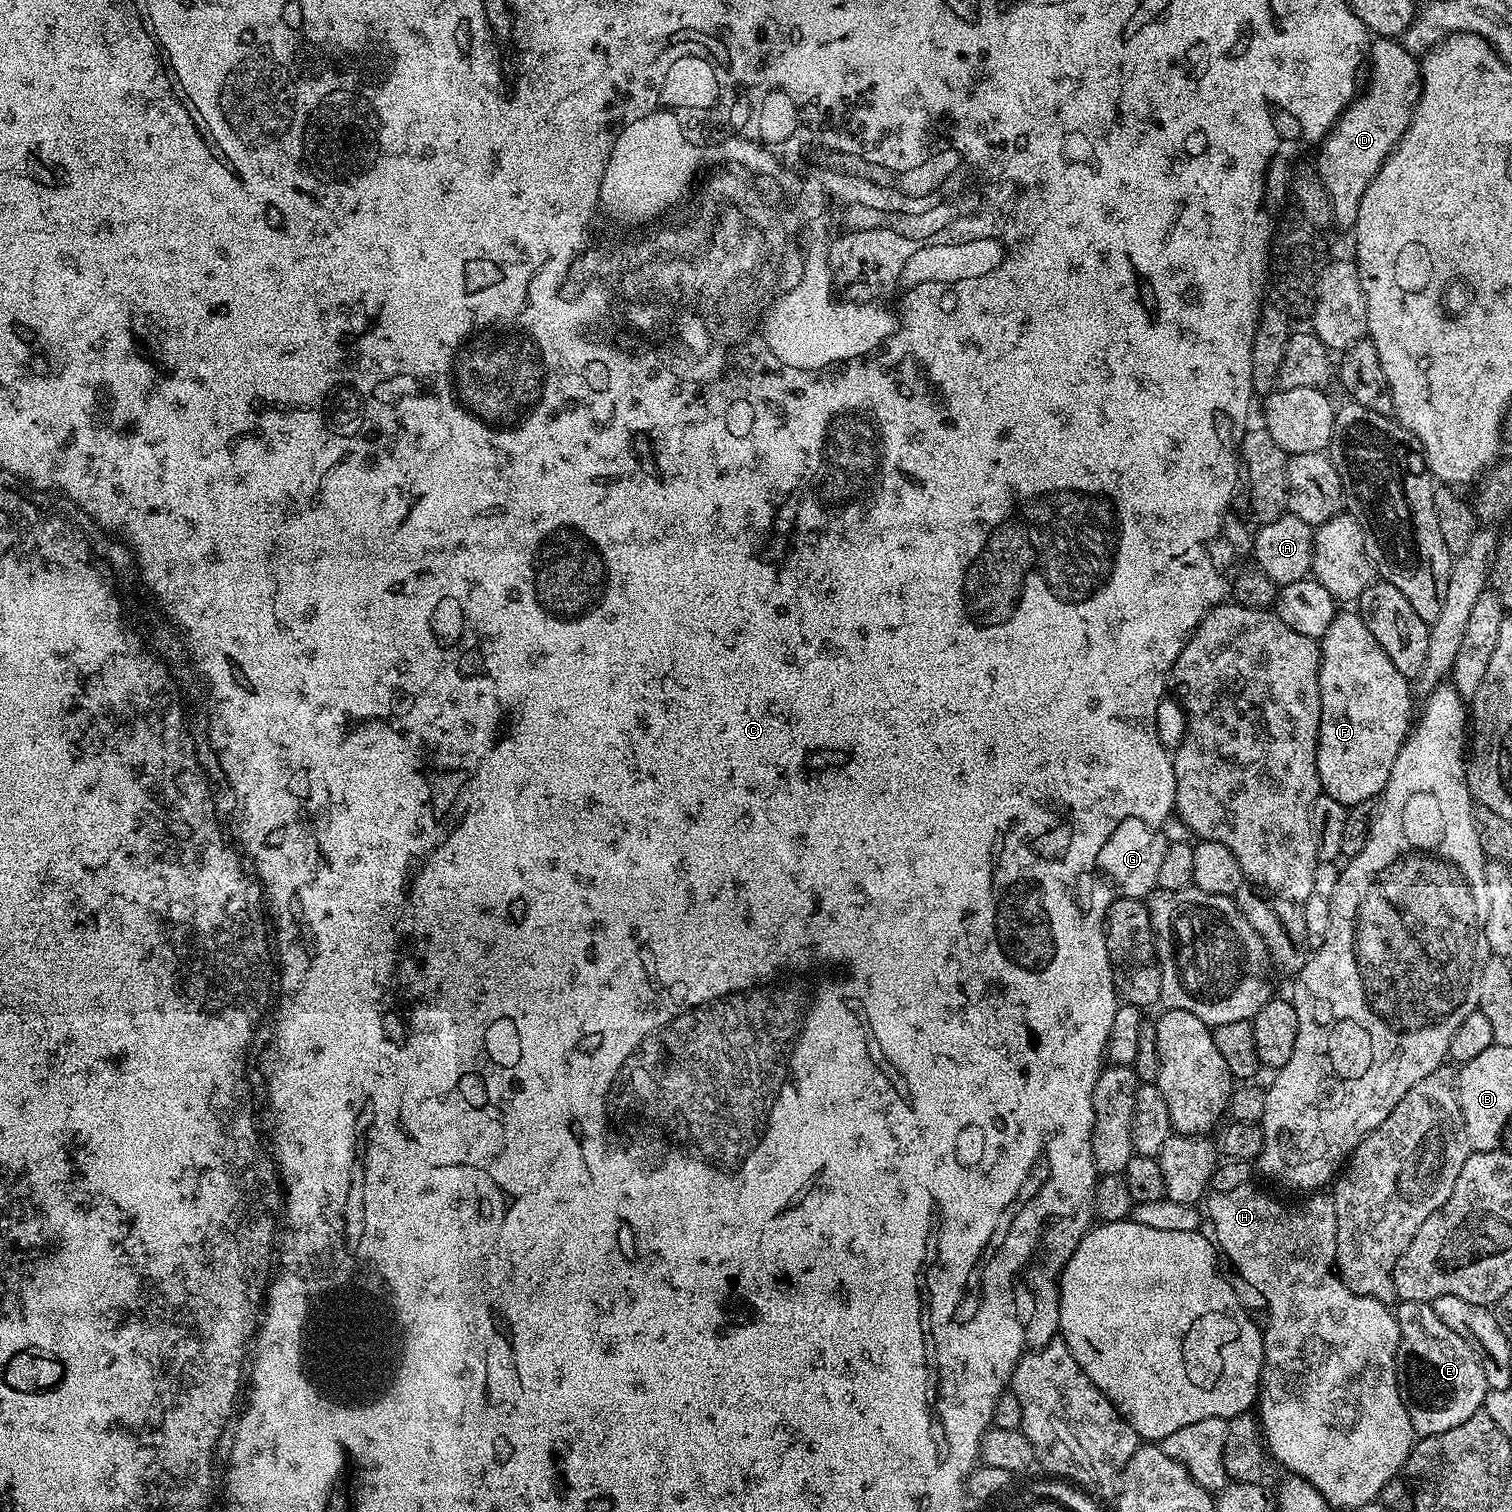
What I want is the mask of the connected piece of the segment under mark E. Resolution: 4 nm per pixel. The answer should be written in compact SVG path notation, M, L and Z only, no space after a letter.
M1400 1300L1394 1308L1398 1330L1400 1331L1400 1345L1396 1355L1396 1380L1400 1383L1400 1393L1404 1396L1404 1405L1410 1414L1412 1429L1417 1437L1437 1436L1446 1430L1454 1430L1466 1418L1481 1411L1489 1387L1486 1374L1482 1370L1480 1360L1474 1350L1438 1314L1434 1314L1431 1303L1423 1300Z

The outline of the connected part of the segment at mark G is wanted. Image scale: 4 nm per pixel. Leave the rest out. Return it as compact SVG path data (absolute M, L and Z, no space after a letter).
M1128 816L1112 831L1106 846L1102 846L1096 859L1099 871L1115 885L1119 895L1144 900L1157 891L1158 874L1162 870L1162 862L1169 846L1167 838L1158 832L1160 831L1139 816Z

